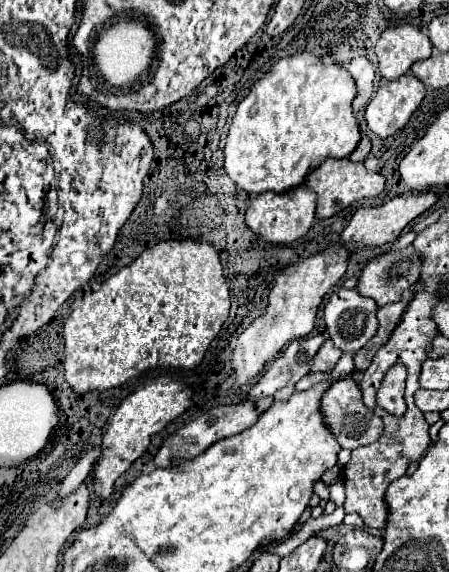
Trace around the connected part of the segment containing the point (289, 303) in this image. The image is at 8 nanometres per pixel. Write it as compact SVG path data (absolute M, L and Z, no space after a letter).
M334 245L326 251L320 251L302 263L290 265L286 271L282 271L276 277L276 285L270 291L270 303L268 311L258 317L250 327L238 337L236 347L232 351L232 369L234 369L234 391L238 391L242 385L252 383L252 379L264 369L264 365L270 359L276 359L280 351L294 339L304 339L316 321L316 311L322 303L322 299L338 285L342 275L346 273L346 261L348 253L342 245Z

